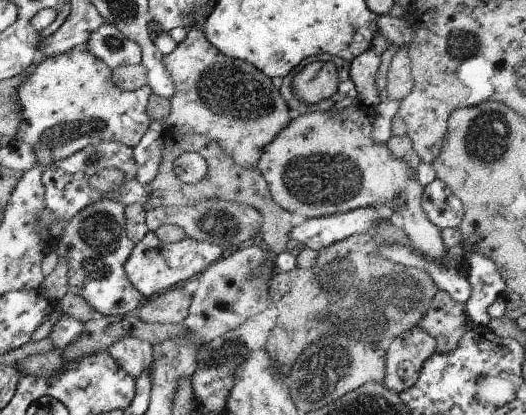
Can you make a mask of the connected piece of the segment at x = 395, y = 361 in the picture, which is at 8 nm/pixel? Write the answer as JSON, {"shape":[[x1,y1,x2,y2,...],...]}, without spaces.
{"shape":[[419,326,397,336,388,349,383,383,398,394,415,385,423,362,436,350,436,339]]}

